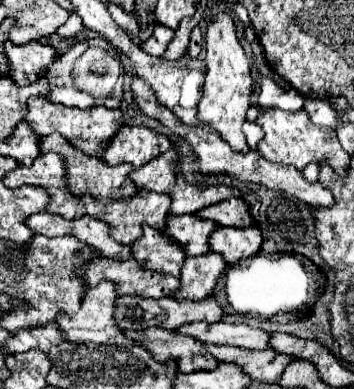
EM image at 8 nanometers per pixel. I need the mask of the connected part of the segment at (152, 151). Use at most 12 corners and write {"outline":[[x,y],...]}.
{"outline":[[124,125],[100,159],[142,167],[162,153],[162,135]]}

